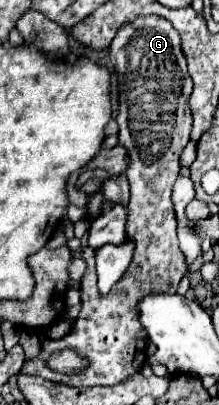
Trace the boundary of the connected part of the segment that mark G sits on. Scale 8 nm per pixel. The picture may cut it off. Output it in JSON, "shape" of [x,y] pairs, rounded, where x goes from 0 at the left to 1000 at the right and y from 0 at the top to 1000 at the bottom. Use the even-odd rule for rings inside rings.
{"shape":[[[639,40],[621,54],[566,59],[539,79],[530,94],[502,109],[502,138],[539,183],[548,202],[548,272],[539,272],[539,316],[548,316],[548,356],[584,370],[594,405],[575,420],[575,435],[594,444],[594,533],[584,533],[584,593],[612,607],[612,632],[548,686],[530,706],[484,731],[447,726],[438,706],[438,672],[429,672],[429,617],[384,607],[374,612],[374,637],[402,652],[402,667],[384,677],[384,691],[365,701],[374,716],[374,765],[311,830],[265,840],[219,840],[201,859],[183,864],[183,879],[110,896],[91,921],[137,923],[297,951],[347,956],[411,956],[457,948],[457,953],[530,953],[548,943],[575,943],[612,923],[630,923],[667,894],[667,844],[676,825],[630,795],[630,765],[621,765],[621,741],[676,721],[776,721],[795,726],[813,716],[813,696],[831,677],[849,672],[840,652],[840,627],[813,612],[813,583],[804,583],[804,533],[795,533],[795,509],[776,494],[785,459],[804,449],[804,435],[822,425],[822,380],[868,351],[868,321],[877,321],[877,277],[868,277],[868,232],[877,232],[877,193],[849,168],[849,143],[822,114],[822,84],[785,69],[785,59],[758,44],[731,40]],[[283,864],[338,864],[365,879],[402,889],[402,904],[352,923],[279,923],[224,911],[215,894],[224,881]]]}

